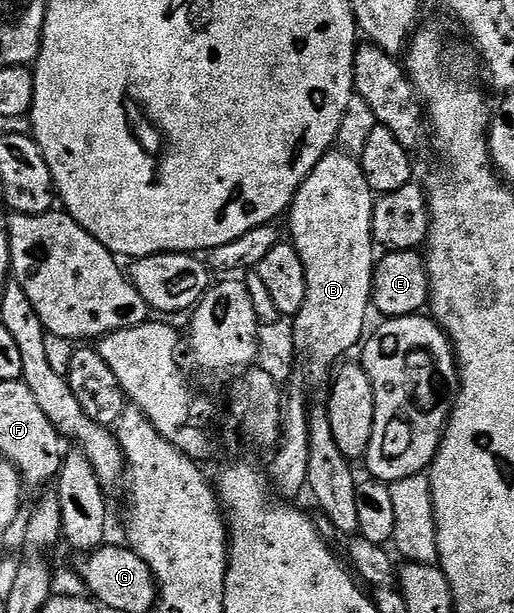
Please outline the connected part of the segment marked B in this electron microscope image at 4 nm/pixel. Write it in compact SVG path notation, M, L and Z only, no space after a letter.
M329 151L300 184L287 214L288 225L292 228L290 241L296 246L306 271L306 303L302 303L302 311L296 313L293 335L299 364L304 364L304 373L316 389L323 390L329 384L334 366L344 359L339 357L346 356L356 344L357 348L366 337L364 324L368 321L372 303L372 270L378 260L378 249L372 240L375 206L376 197L370 183L366 183L359 160L347 151Z

